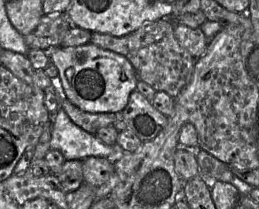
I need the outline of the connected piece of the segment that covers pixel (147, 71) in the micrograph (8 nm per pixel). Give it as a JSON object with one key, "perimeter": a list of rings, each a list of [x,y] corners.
{"perimeter":[[[161,18],[121,37],[92,33],[90,43],[123,55],[133,65],[139,81],[152,86],[157,92],[163,91],[176,98],[191,79],[195,59],[178,42],[174,26],[171,19]]]}

